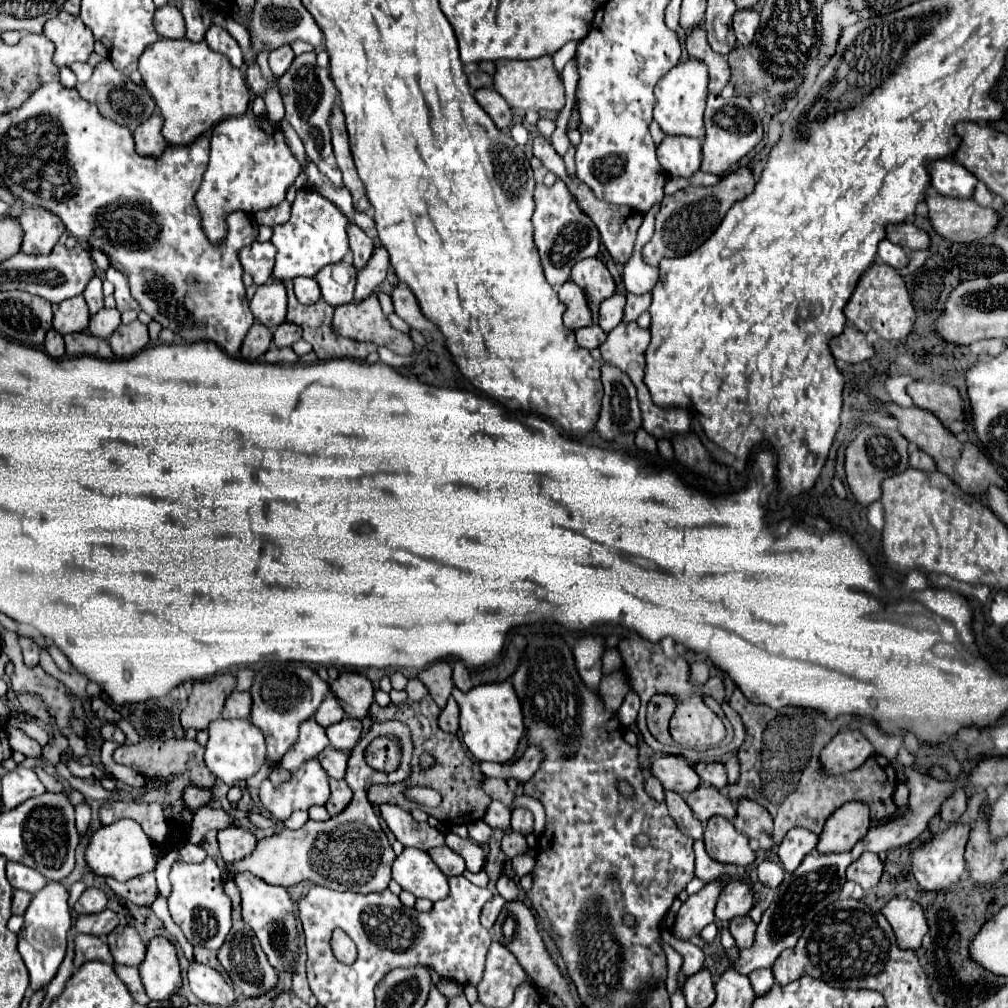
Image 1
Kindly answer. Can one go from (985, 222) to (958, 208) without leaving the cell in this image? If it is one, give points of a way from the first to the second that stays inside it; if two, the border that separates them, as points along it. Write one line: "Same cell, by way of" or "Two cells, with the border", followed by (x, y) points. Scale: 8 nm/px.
Same cell, by way of (976, 224)

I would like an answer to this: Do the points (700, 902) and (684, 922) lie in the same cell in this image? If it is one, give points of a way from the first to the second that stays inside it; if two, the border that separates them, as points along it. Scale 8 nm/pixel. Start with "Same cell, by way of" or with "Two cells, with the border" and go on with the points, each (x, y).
Same cell, by way of (686, 918)

